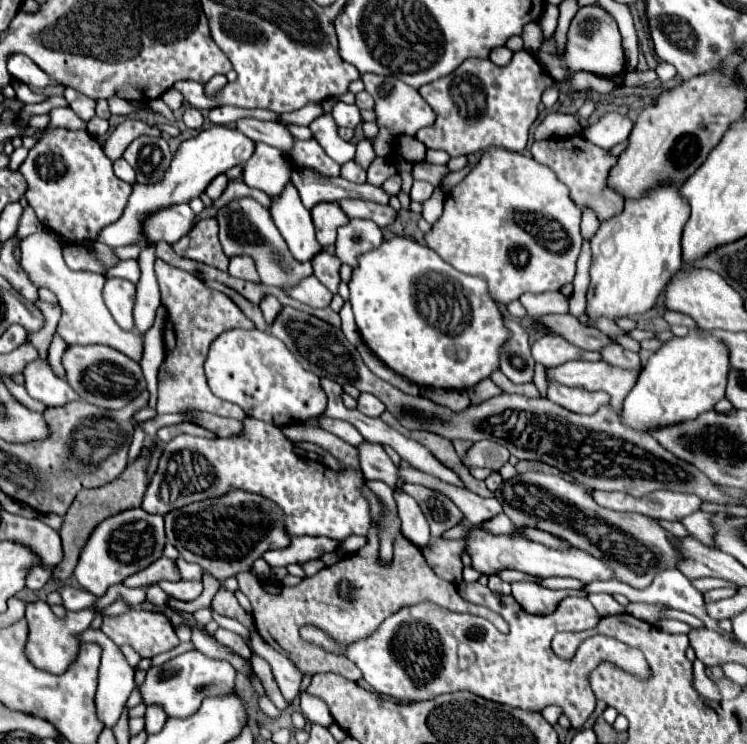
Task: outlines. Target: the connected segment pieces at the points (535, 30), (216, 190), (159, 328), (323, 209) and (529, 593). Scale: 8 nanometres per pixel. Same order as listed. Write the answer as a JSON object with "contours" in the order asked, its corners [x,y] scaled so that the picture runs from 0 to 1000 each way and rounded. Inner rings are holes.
{"contours":[[[[708,31],[708,34],[703,36],[700,55],[703,55],[703,66],[705,66],[708,71],[719,71],[719,69],[722,69],[722,63],[724,63],[724,58],[727,58],[722,31]]],[[[290,235],[290,238],[277,249],[274,259],[277,259],[282,267],[290,267],[290,265],[301,257],[301,251],[304,251],[304,238],[301,238],[301,235]]],[[[220,411],[210,415],[205,438],[193,449],[193,473],[187,492],[201,528],[198,546],[207,550],[212,534],[212,496],[220,483],[221,472],[218,464],[218,441],[224,422]]],[[[424,273],[416,281],[416,294],[424,310],[424,324],[432,332],[440,332],[448,327],[451,308],[462,300],[467,300],[467,292],[456,284],[451,273]]],[[[689,781],[687,786],[687,802],[692,810],[708,824],[738,824],[738,819],[746,816],[746,808],[762,801],[786,804],[787,798],[778,793],[767,792],[732,792],[727,786],[716,786],[711,781]]]]}

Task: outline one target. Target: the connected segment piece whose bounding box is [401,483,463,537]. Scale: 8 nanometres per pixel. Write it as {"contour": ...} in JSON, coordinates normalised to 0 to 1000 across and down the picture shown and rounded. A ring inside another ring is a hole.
{"contour":[[[542,649],[537,657],[561,676],[569,698],[574,700],[577,722],[590,722],[590,716],[620,700],[620,690],[614,687],[614,681],[590,660],[577,660],[566,652],[553,649]]]}

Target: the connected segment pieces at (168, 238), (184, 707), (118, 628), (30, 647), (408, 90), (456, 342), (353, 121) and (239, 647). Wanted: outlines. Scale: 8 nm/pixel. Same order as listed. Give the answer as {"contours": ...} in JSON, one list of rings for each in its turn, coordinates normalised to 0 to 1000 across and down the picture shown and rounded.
{"contours":[[[[229,276],[224,281],[213,281],[210,286],[199,286],[189,300],[189,310],[199,324],[234,327],[256,308],[258,292],[261,286],[253,276]]],[[[256,872],[197,902],[194,915],[186,921],[189,945],[218,950],[224,964],[253,964],[266,953],[274,937],[288,934],[288,931],[307,931],[307,926],[315,923],[315,907],[317,902],[312,899],[309,891],[296,888],[296,886],[280,886],[264,872]]],[[[170,821],[154,829],[141,827],[135,848],[154,867],[173,867],[194,886],[229,875],[240,867],[232,840],[213,824]]],[[[44,808],[36,813],[33,835],[39,843],[33,880],[39,883],[39,888],[44,888],[44,894],[50,899],[71,905],[71,907],[82,907],[103,886],[103,878],[108,870],[108,862],[103,853],[108,853],[114,845],[119,845],[119,840],[124,835],[124,819],[108,819],[103,824],[92,821],[84,832],[79,832],[71,827],[71,821],[66,819],[66,813],[60,808]]],[[[489,98],[483,101],[486,112],[489,112],[489,120],[491,125],[502,133],[502,163],[507,168],[507,179],[505,184],[497,190],[499,192],[499,200],[502,200],[502,208],[505,211],[526,211],[529,208],[529,190],[531,184],[537,181],[548,181],[548,184],[556,184],[556,179],[564,173],[564,171],[574,171],[582,165],[582,152],[580,147],[569,138],[569,133],[561,128],[558,120],[542,114],[539,109],[531,109],[531,103],[515,103],[515,101],[502,101],[502,98]]],[[[542,319],[513,324],[499,340],[483,343],[481,359],[467,380],[475,434],[489,464],[529,501],[561,520],[625,523],[657,507],[668,496],[671,466],[684,456],[665,407],[657,402],[649,378],[628,372],[596,353],[580,335]]],[[[448,138],[446,149],[443,149],[451,171],[467,171],[475,173],[483,165],[483,152],[478,147],[478,141],[465,141],[465,138]]],[[[293,843],[293,845],[288,848],[288,856],[290,856],[290,862],[296,862],[296,864],[299,864],[299,867],[304,867],[304,870],[309,870],[309,872],[312,872],[315,878],[320,878],[323,883],[328,883],[328,886],[333,886],[333,883],[336,883],[336,875],[333,875],[331,864],[328,864],[317,851],[304,848],[304,845]]]]}

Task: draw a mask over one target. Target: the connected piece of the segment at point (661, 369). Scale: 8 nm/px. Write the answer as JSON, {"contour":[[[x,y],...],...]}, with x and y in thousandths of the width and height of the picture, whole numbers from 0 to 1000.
{"contour":[[[922,442],[917,453],[890,458],[882,472],[869,480],[853,517],[834,542],[831,563],[853,579],[871,579],[877,574],[928,563],[954,550],[971,531],[976,496],[976,466],[946,445]]]}

